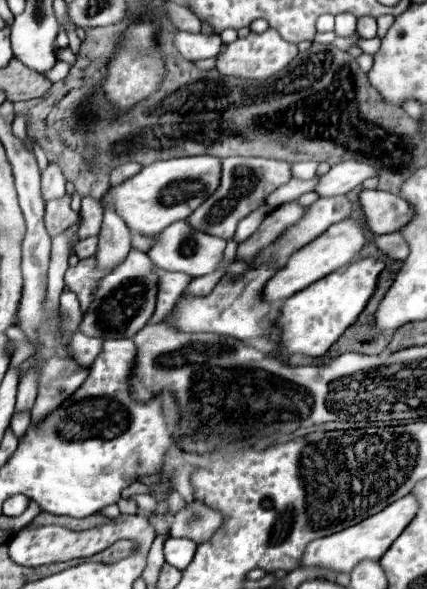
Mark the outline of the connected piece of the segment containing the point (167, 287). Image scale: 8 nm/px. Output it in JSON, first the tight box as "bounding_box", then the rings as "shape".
{"bounding_box":[150,269,192,323],"shape":[[[160,269],[160,285],[158,285],[160,293],[158,293],[158,303],[156,303],[156,313],[150,323],[156,323],[156,317],[160,317],[160,313],[168,313],[168,309],[172,309],[172,305],[184,293],[190,281],[192,277],[186,273],[172,273],[172,271]]]}

